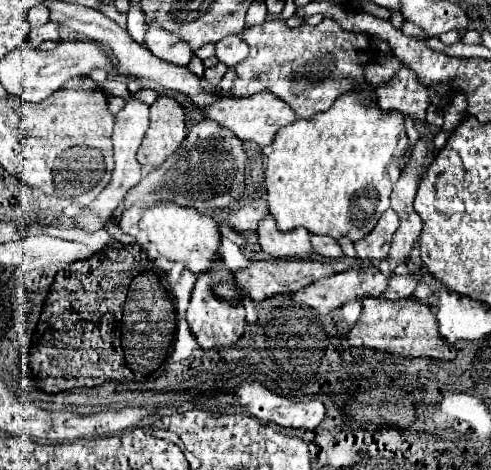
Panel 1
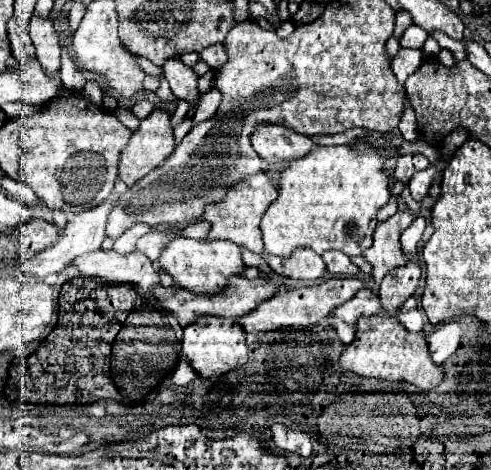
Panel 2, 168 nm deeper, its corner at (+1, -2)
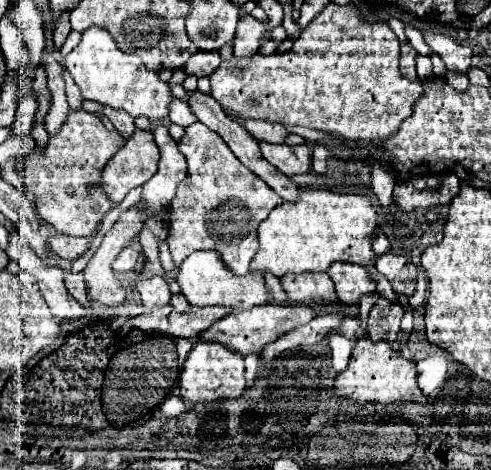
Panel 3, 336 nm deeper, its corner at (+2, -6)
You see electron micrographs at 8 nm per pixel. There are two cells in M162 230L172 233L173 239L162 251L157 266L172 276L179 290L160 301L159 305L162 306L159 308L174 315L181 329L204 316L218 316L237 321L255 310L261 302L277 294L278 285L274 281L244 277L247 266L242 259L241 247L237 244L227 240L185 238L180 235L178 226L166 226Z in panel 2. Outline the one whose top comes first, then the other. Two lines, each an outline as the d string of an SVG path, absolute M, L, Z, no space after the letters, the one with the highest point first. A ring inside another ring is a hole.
M166 226L163 232L172 233L173 239L169 246L162 251L158 260L158 267L161 267L166 274L172 276L175 286L179 289L189 290L200 295L213 296L221 294L229 286L232 277L244 277L247 266L242 259L241 247L227 240L193 240L185 238L179 233L178 226Z
M232 277L229 286L221 294L213 296L200 295L189 292L189 290L179 289L175 294L169 295L164 301L160 301L159 305L162 306L159 306L159 308L166 313L174 315L181 329L184 329L184 327L193 324L198 318L204 316L218 316L223 319L237 321L249 312L252 312L252 310L255 310L264 300L272 298L274 294L277 294L277 291L278 285L272 280L266 281L264 278L251 280L246 277Z

